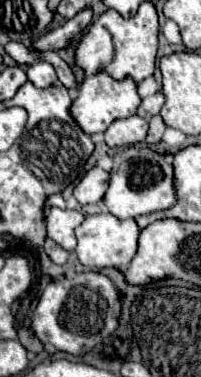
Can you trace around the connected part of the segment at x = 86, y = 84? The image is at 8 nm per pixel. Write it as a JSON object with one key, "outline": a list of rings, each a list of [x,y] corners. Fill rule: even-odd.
{"outline":[[[97,72],[81,82],[79,94],[71,104],[71,114],[81,126],[81,130],[85,130],[85,134],[95,134],[95,132],[105,132],[109,124],[115,120],[133,116],[139,104],[141,104],[141,96],[137,94],[137,84],[133,82],[133,78],[127,76],[123,80],[115,80],[107,72]]]}

